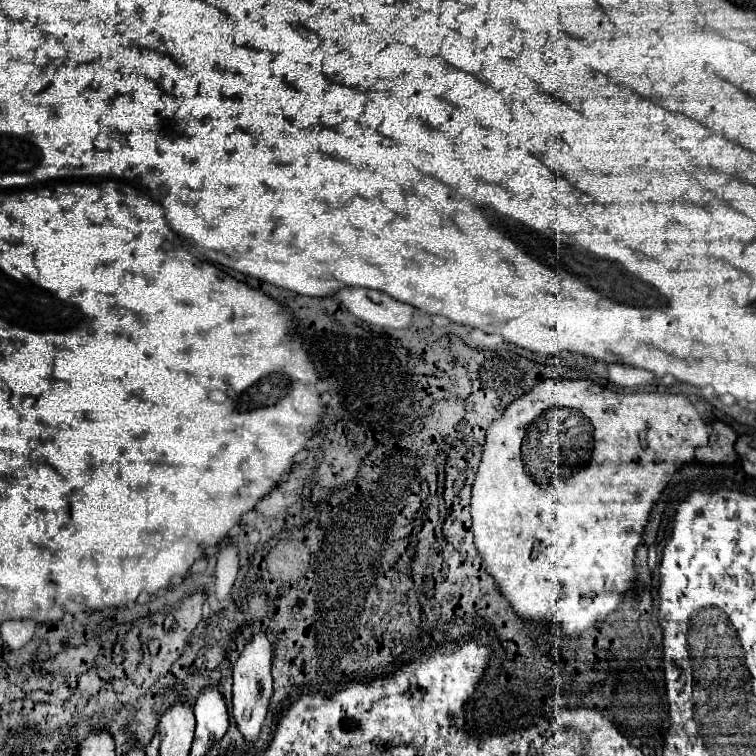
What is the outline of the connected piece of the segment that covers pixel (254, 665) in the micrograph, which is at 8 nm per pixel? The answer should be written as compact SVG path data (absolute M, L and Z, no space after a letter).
M263 632L255 634L253 640L245 646L241 656L233 666L233 718L239 732L247 742L257 742L261 726L267 718L269 702L273 696L273 676L271 676L271 644Z

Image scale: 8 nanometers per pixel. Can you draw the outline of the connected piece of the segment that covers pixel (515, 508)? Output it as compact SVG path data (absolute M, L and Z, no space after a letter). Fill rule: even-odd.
M543 380L529 394L511 402L503 414L503 420L495 420L487 430L487 442L483 446L483 458L477 470L471 496L471 518L473 518L473 536L485 570L493 576L495 586L501 596L511 604L513 612L529 622L531 626L543 628L549 620L559 620L561 630L567 636L593 630L599 620L607 618L619 608L625 594L633 588L635 582L635 548L643 540L643 530L649 522L649 514L663 490L669 486L671 478L679 468L695 460L695 450L707 446L707 428L701 416L695 412L691 402L685 396L677 394L617 394L611 390L601 390L590 380Z

